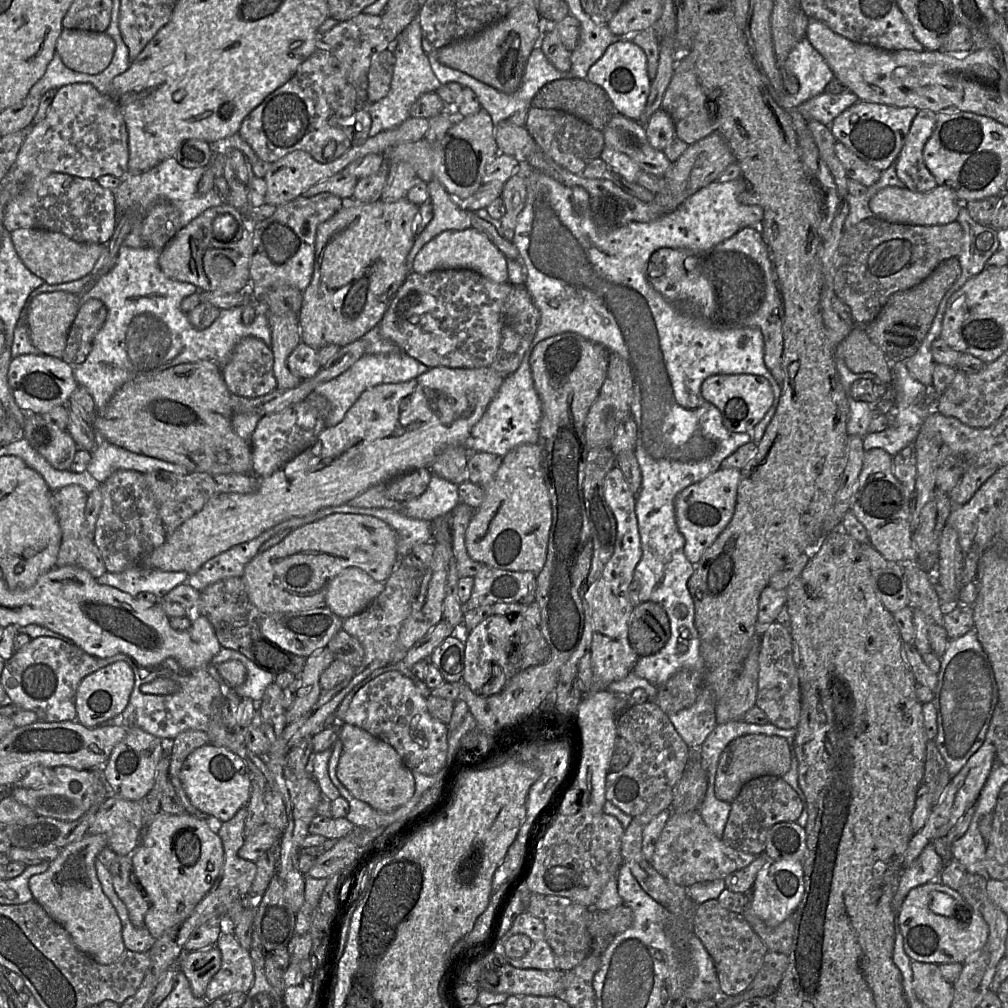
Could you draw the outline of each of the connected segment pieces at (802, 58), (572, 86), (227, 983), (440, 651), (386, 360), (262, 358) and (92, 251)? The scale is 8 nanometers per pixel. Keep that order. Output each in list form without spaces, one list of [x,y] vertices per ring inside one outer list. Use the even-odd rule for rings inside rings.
[[[806,38],[799,40],[782,63],[780,73],[789,72],[798,80],[799,90],[795,94],[784,91],[777,95],[777,104],[785,110],[797,107],[822,92],[834,75]]]
[[[573,76],[557,79],[544,85],[532,99],[531,106],[565,111],[601,132],[616,113],[611,100],[600,86],[588,79]]]
[[[225,930],[216,946],[221,952],[221,966],[207,986],[204,997],[208,1002],[230,992],[247,993],[254,982],[249,950],[240,945],[232,930]]]
[[[463,624],[454,634],[445,638],[429,657],[429,661],[438,668],[446,682],[453,684],[462,682],[465,635],[468,632]]]
[[[403,351],[397,353],[365,353],[347,370],[332,380],[316,387],[314,392],[327,398],[331,404],[326,426],[335,426],[346,415],[349,408],[366,389],[382,383],[406,382],[425,373],[429,368],[407,355]]]
[[[247,336],[236,344],[222,375],[232,394],[259,397],[277,388],[273,366],[271,348],[259,338]]]
[[[20,228],[10,232],[16,252],[25,266],[47,284],[62,284],[82,278],[93,269],[106,245],[77,242],[66,235],[42,229]]]

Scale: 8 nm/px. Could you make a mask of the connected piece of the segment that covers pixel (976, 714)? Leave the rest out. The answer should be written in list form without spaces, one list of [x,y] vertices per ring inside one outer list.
[[[974,629],[959,638],[949,639],[940,660],[932,701],[937,714],[934,741],[953,778],[983,745],[999,694],[992,665]]]

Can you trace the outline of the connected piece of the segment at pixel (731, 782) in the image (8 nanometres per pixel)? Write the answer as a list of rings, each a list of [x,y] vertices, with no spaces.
[[[752,735],[732,741],[722,752],[715,780],[715,796],[732,803],[742,787],[750,780],[772,775],[782,777],[790,767],[791,756],[786,740],[779,736]]]

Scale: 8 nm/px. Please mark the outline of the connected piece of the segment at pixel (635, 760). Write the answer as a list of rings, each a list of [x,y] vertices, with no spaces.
[[[654,700],[628,705],[617,717],[616,730],[617,735],[630,744],[632,755],[622,770],[608,772],[605,798],[634,818],[646,810],[658,793],[674,788],[691,759],[691,749]]]

